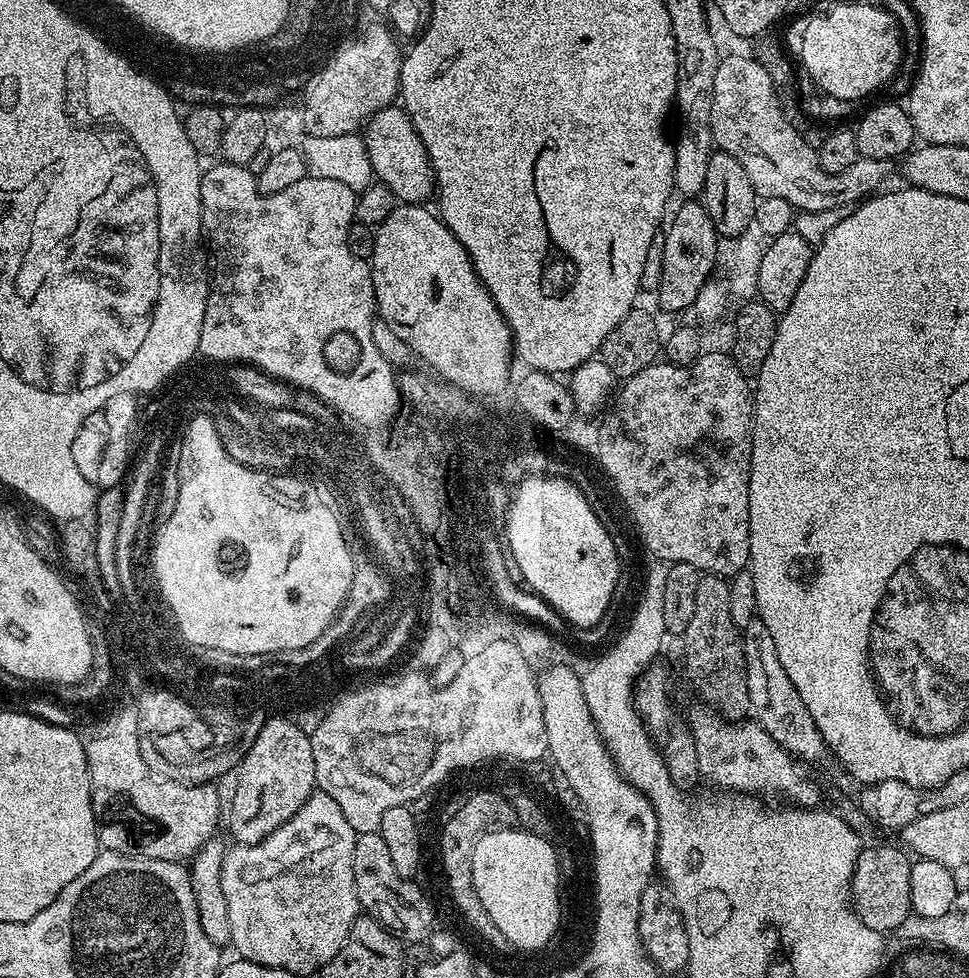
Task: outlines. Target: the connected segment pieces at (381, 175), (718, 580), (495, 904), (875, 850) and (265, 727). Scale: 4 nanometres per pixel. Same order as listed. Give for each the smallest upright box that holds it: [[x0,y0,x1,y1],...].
[[362,106,436,204],[682,575,752,722],[472,826,556,948],[850,844,913,934],[228,715,317,844]]

